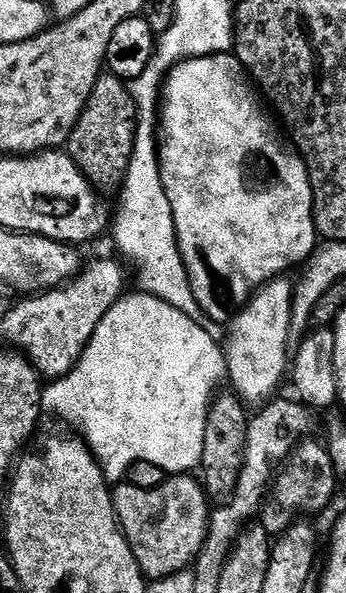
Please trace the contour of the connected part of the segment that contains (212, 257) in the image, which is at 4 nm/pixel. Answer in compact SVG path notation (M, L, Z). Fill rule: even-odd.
M222 54L220 56L197 56L194 60L184 60L182 64L176 64L165 78L163 95L159 101L158 170L161 172L163 189L166 191L167 198L170 199L171 210L174 214L177 244L181 249L186 274L189 275L191 290L199 306L210 319L218 322L226 319L225 304L219 300L220 296L248 297L250 293L270 280L284 277L292 264L304 265L319 244L319 235L313 221L313 196L307 166L301 159L301 153L290 147L286 137L284 140L277 133L276 126L269 121L268 114L261 109L256 95L258 96L258 93L251 83L251 77L245 71L245 67L237 61L236 55Z

